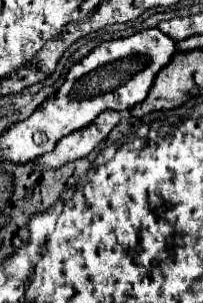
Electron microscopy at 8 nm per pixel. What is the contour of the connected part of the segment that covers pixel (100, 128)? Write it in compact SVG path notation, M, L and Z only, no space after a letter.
M104 111L98 115L96 123L90 123L88 127L84 127L84 131L74 131L72 135L66 135L64 139L60 139L60 143L56 143L56 147L48 155L34 159L32 163L36 163L36 167L40 167L40 169L56 169L68 161L82 159L102 139L108 137L108 133L112 131L112 127L118 121L120 121L118 111Z

